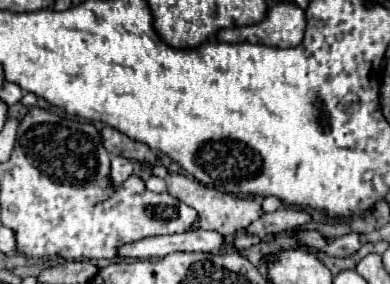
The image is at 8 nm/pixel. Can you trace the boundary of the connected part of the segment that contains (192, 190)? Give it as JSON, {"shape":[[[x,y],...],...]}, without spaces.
{"shape":[[[155,165],[153,167],[153,175],[157,177],[163,177],[167,181],[167,187],[169,187],[169,195],[177,197],[179,201],[187,203],[189,207],[193,207],[197,213],[199,213],[199,221],[195,221],[195,225],[191,225],[191,229],[213,229],[221,235],[235,235],[239,231],[245,231],[255,219],[259,219],[263,215],[263,209],[261,209],[261,203],[253,197],[233,197],[225,191],[219,191],[215,187],[205,187],[201,185],[199,181],[195,179],[189,179],[181,173],[169,173],[165,167],[161,165]]]}

